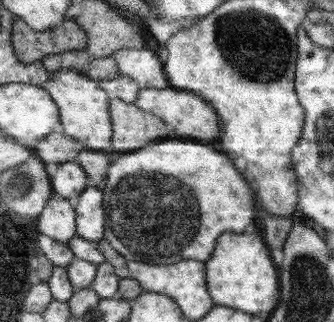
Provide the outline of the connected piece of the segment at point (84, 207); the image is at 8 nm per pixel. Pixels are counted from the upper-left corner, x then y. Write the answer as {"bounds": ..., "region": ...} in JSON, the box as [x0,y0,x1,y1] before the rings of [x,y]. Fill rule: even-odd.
{"bounds":[75,184,104,243],"region":[[[88,184],[75,207],[76,233],[93,243],[104,237],[104,208],[101,189]]]}

